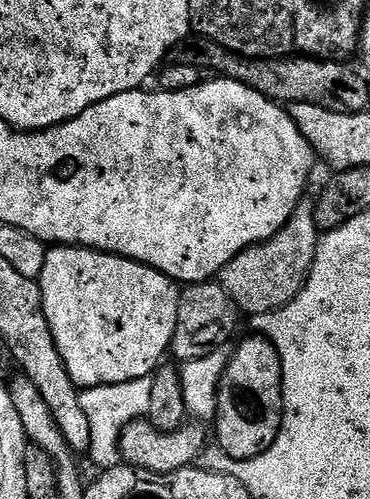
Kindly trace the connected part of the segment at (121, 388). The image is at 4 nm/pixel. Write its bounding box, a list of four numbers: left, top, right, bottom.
[81,376,153,470]

